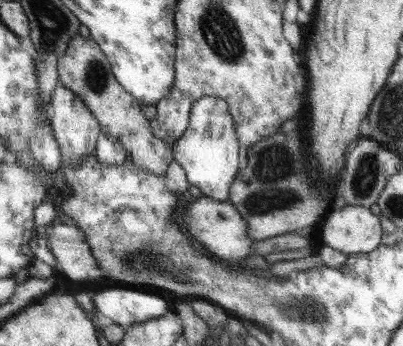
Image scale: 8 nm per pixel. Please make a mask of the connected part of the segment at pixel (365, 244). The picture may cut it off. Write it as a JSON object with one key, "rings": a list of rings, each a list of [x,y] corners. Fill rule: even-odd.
{"rings":[[[347,204],[333,208],[324,218],[318,239],[347,255],[369,253],[380,246],[380,221],[363,206]]]}

